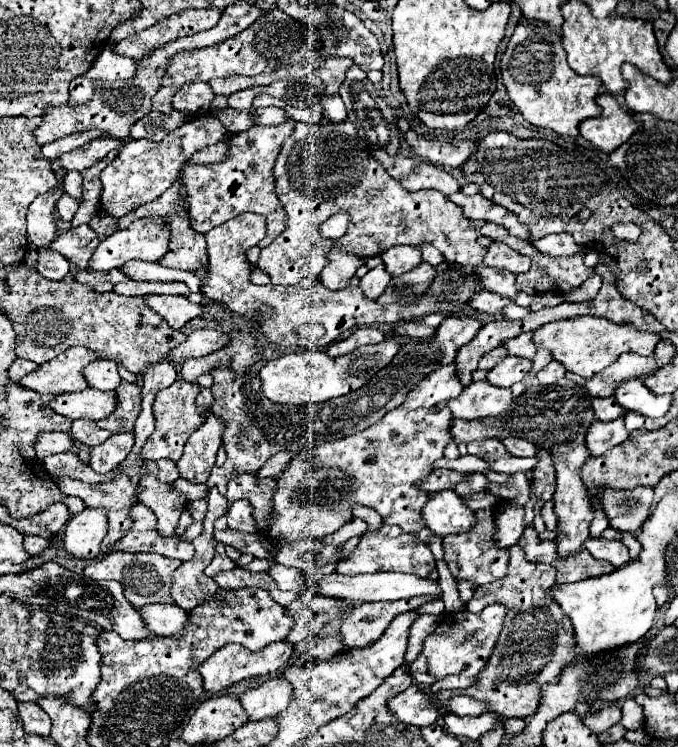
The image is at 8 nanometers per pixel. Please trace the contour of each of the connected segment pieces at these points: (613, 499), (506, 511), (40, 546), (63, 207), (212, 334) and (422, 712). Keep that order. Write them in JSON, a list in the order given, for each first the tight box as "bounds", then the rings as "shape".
[{"bounds":[592,486,654,533],"shape":[[[640,486],[628,491],[612,491],[604,487],[600,495],[592,497],[594,509],[602,509],[610,521],[610,527],[636,533],[638,527],[650,517],[650,507],[654,501],[652,487]]]},{"bounds":[494,503,524,547],"shape":[[[504,503],[496,515],[494,521],[494,543],[496,547],[510,547],[514,543],[518,543],[518,539],[524,533],[524,509],[512,503]]]},{"bounds":[24,535,50,555],"shape":[[[26,535],[24,537],[24,549],[30,555],[38,555],[40,551],[46,551],[50,547],[50,541],[44,537],[36,537],[36,535]]]},{"bounds":[56,193,78,221],"shape":[[[64,193],[64,195],[60,197],[60,201],[56,203],[58,217],[60,217],[60,219],[66,219],[66,221],[70,221],[70,219],[74,217],[76,209],[78,209],[78,199],[72,199],[68,193]]]},{"bounds":[168,329,228,363],"shape":[[[216,329],[192,331],[188,335],[188,339],[184,343],[180,343],[180,347],[176,347],[176,351],[172,351],[172,355],[168,355],[168,361],[182,363],[192,357],[204,357],[216,349],[222,349],[226,343],[228,343],[228,335],[222,331],[216,331]]]},{"bounds":[388,687,438,727],"shape":[[[408,687],[400,695],[392,697],[388,701],[388,709],[392,715],[396,715],[398,721],[416,727],[432,725],[438,719],[438,711],[432,705],[430,697],[418,687]]]}]

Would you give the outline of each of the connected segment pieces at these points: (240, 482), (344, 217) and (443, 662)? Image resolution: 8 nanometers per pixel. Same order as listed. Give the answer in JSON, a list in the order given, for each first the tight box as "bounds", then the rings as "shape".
[{"bounds":[228,473,276,531],"shape":[[[242,473],[242,475],[232,475],[228,481],[228,501],[236,499],[248,499],[254,507],[254,519],[256,527],[264,531],[264,523],[268,519],[268,513],[272,509],[272,493],[276,489],[276,479],[258,479],[256,475]]]},{"bounds":[320,211,350,239],"shape":[[[338,211],[336,215],[328,217],[320,229],[322,229],[322,235],[328,237],[328,239],[338,239],[346,233],[346,227],[348,227],[348,221],[350,221],[350,215],[348,211]]]},{"bounds":[424,605,508,677],"shape":[[[488,605],[480,613],[458,611],[446,615],[442,623],[424,639],[424,657],[428,659],[428,671],[432,677],[446,677],[450,673],[466,673],[468,677],[476,677],[484,665],[488,663],[496,639],[502,631],[502,623],[508,609],[504,605]]]}]

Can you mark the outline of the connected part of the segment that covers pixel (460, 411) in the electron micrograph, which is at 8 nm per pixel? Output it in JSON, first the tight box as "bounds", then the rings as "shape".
{"bounds":[448,381,512,421],"shape":[[[486,381],[472,383],[452,403],[448,403],[454,417],[464,421],[486,419],[504,413],[512,405],[512,391],[494,387]]]}

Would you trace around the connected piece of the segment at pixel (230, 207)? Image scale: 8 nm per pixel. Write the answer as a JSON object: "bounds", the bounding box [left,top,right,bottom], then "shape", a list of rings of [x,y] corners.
{"bounds":[184,119,296,247],"shape":[[[286,119],[284,125],[256,125],[244,133],[236,133],[230,139],[230,157],[224,163],[216,165],[184,165],[184,195],[188,199],[188,215],[194,231],[206,235],[212,227],[222,225],[224,221],[240,215],[240,213],[258,213],[266,219],[266,235],[258,243],[258,247],[266,247],[284,231],[284,209],[274,191],[274,175],[272,167],[276,163],[276,155],[288,135],[292,135],[296,121]]]}

